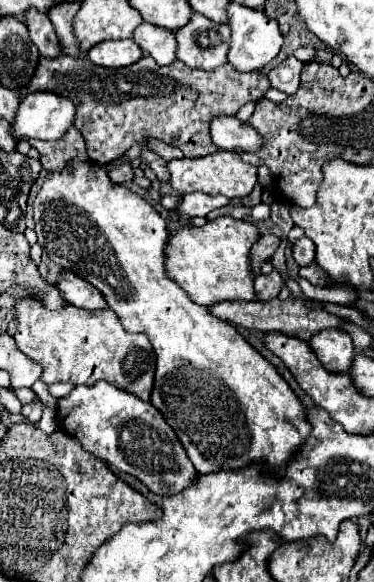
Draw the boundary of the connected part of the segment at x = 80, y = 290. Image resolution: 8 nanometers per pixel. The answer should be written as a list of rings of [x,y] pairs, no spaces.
[[[62,272],[56,286],[62,292],[64,300],[68,300],[68,304],[72,304],[72,306],[86,308],[86,310],[108,308],[102,292],[98,292],[98,288],[94,288],[90,282],[82,280],[74,272]]]

